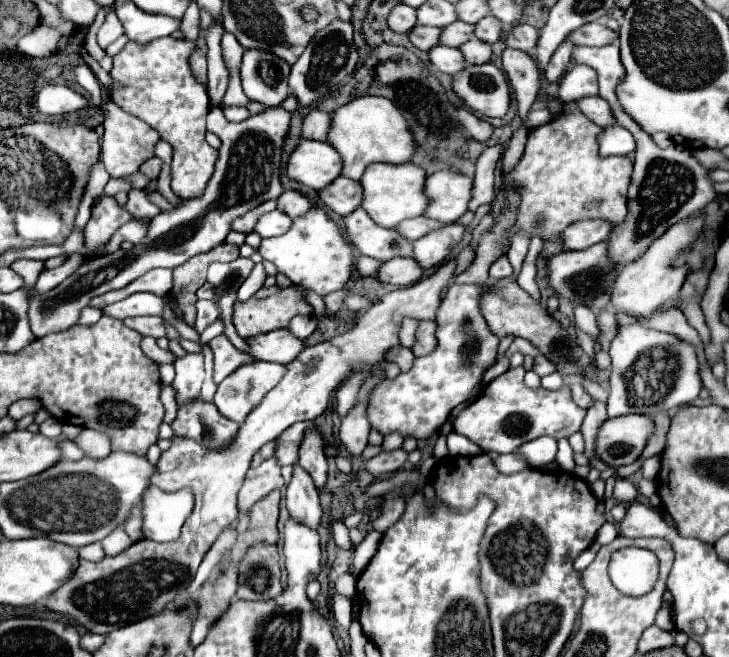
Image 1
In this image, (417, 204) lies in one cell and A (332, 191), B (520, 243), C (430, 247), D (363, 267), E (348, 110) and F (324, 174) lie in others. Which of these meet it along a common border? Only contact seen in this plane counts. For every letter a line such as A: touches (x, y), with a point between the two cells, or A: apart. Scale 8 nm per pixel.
A: touches (362, 192)
B: apart
C: apart
D: apart
E: touches (382, 162)
F: apart

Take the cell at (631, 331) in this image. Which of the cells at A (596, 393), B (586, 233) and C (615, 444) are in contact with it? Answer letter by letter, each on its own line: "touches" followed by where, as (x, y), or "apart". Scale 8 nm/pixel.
A: touches (608, 394)
B: apart
C: touches (632, 414)

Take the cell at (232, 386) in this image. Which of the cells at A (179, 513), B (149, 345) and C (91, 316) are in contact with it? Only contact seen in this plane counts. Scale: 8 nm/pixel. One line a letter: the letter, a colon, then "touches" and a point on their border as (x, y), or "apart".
A: apart
B: apart
C: apart

